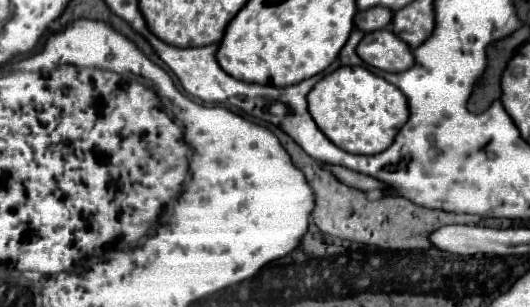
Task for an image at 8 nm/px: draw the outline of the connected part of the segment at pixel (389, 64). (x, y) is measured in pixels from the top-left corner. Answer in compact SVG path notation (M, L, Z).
M390 28L364 34L356 54L368 66L380 68L384 72L404 72L414 66L412 50Z

